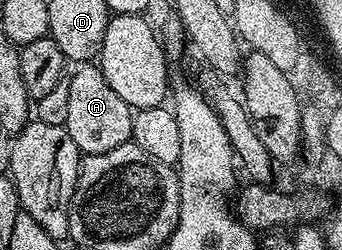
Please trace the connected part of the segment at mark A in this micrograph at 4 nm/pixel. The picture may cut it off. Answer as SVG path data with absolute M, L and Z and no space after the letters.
M87 62L76 68L79 69L75 73L72 71L67 80L69 118L65 127L69 138L77 142L80 153L88 156L117 150L117 146L131 140L133 110L114 92L113 86L105 82L105 74L94 63Z

